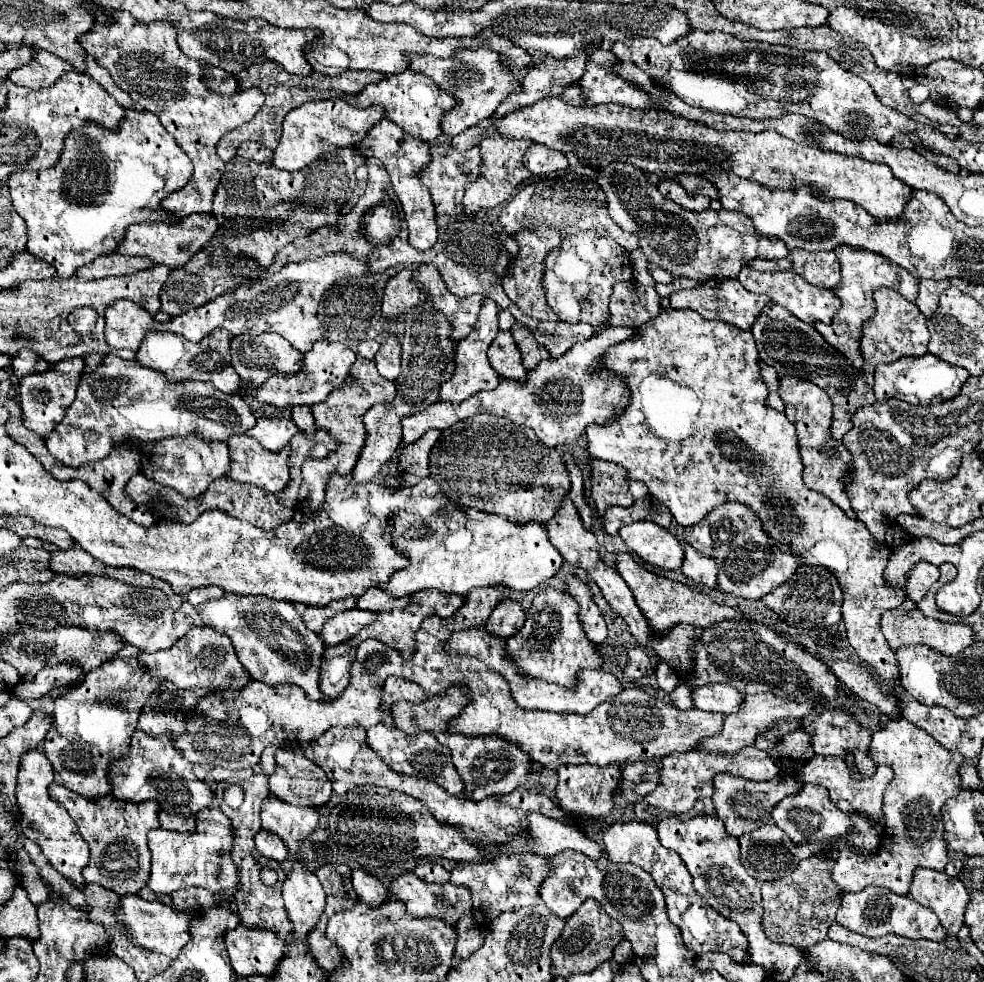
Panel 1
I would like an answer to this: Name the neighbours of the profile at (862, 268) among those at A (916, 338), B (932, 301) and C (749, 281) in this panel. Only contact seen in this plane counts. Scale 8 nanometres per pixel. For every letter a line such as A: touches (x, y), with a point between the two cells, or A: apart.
A: touches (874, 312)
B: touches (917, 290)
C: touches (835, 313)

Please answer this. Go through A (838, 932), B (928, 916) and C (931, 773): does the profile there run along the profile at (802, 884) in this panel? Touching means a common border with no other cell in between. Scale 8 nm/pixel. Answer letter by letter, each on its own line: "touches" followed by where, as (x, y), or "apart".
A: touches (828, 927)
B: touches (839, 906)
C: touches (831, 877)

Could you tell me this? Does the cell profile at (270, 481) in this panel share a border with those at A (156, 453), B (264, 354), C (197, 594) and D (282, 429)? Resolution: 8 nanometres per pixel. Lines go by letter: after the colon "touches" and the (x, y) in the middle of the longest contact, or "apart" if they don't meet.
A: touches (228, 457)
B: apart
C: apart
D: touches (263, 445)

